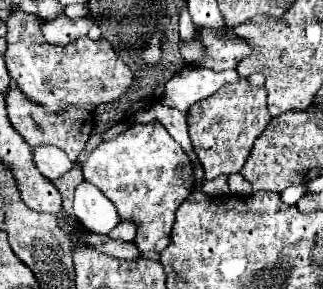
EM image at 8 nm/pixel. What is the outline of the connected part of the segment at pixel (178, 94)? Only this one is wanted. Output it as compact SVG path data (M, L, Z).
M186 66L176 76L172 76L172 80L168 80L164 88L164 104L178 108L180 112L188 112L188 108L198 100L212 96L224 84L234 84L236 80L240 80L236 70L212 72Z

